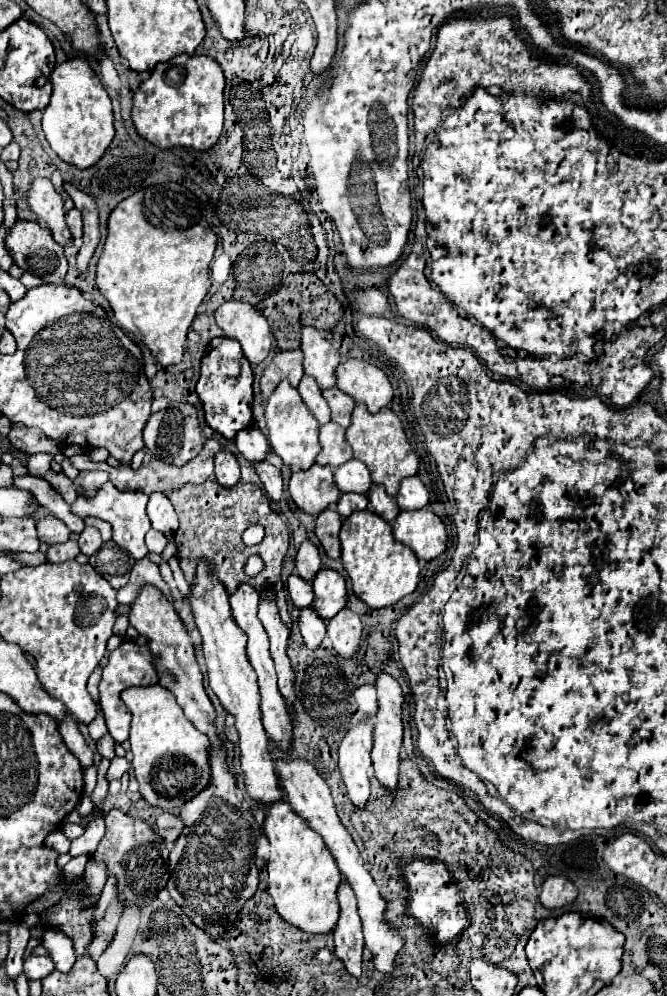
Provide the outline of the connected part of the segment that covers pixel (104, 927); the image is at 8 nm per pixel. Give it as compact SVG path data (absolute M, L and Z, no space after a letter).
M108 876L106 886L100 894L100 902L94 914L94 922L96 922L96 930L94 930L94 940L88 946L88 956L92 956L94 960L100 958L100 954L108 948L108 944L112 942L112 936L116 932L116 924L124 912L124 902L116 896L116 878Z

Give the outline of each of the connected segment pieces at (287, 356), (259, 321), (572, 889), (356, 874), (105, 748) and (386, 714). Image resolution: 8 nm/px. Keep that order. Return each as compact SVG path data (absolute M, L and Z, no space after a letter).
M286 350L286 352L274 354L272 362L262 372L262 378L260 378L262 400L270 398L272 390L276 388L276 384L280 380L286 378L296 388L302 376L304 376L304 370L302 370L302 350Z
M230 300L214 312L216 324L228 338L240 342L244 356L252 366L266 360L272 348L272 332L268 320L248 302Z
M548 876L542 882L542 890L540 890L538 900L544 908L562 908L566 904L572 904L576 896L578 896L578 890L568 878Z
M276 760L276 774L278 778L282 780L282 790L284 790L284 800L288 800L292 804L292 808L304 816L310 824L310 828L314 832L318 832L324 840L324 844L330 848L332 852L332 858L336 860L342 876L348 880L348 884L352 886L354 894L356 894L356 900L358 900L358 910L360 910L360 918L362 918L362 924L364 924L364 940L366 940L366 946L372 950L374 954L374 966L380 970L380 972L392 972L394 968L394 958L398 954L398 950L402 948L404 944L404 938L398 936L396 932L390 932L388 924L384 924L384 908L386 908L386 902L384 898L380 896L380 890L376 886L376 882L372 880L370 872L364 868L364 860L352 840L352 836L348 834L348 830L342 826L338 814L336 814L336 808L334 808L334 800L330 796L330 788L328 784L322 780L322 776L318 774L318 770L306 762L306 760Z
M106 734L102 740L98 740L98 752L108 760L114 758L114 740L110 734Z
M386 672L378 674L374 686L378 692L378 712L376 712L376 724L374 724L372 764L374 764L374 774L380 780L380 784L392 792L398 784L398 762L400 762L400 746L402 746L402 700L404 698L402 698L400 684Z

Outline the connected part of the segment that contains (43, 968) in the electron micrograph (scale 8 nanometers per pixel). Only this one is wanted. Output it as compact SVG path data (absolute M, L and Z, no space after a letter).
M30 956L24 962L24 974L28 980L44 980L54 972L54 962L50 956Z

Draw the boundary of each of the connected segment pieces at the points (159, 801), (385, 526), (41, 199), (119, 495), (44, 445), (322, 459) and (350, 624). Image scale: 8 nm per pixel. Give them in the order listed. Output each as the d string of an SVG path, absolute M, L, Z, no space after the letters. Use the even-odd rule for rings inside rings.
M154 684L146 688L126 688L120 698L132 712L130 746L134 754L134 774L140 784L140 796L150 804L164 810L180 808L186 800L198 794L210 780L208 770L208 736L198 732L184 716L172 692ZM158 758L182 758L158 764Z
M372 484L368 490L368 500L374 512L366 508L366 510L354 512L342 522L342 530L340 530L342 564L346 574L352 580L352 590L358 598L370 608L386 608L402 600L406 594L414 592L420 578L420 568L418 568L416 554L408 546L392 538L390 524L400 512L396 498L388 496L384 488L380 488L380 484Z
M36 178L28 190L28 208L46 224L58 244L70 242L70 230L64 222L64 200L48 178Z
M106 482L104 486L100 486L100 490L96 492L96 496L92 500L78 496L78 500L70 508L80 518L96 516L96 518L112 524L112 540L120 548L126 548L136 560L140 560L148 554L148 548L146 548L146 542L144 542L144 536L150 530L150 518L146 514L146 504L148 504L148 496L144 492L122 492L122 490L116 490L114 484Z
M12 426L8 440L22 452L26 454L38 454L38 452L46 452L46 454L58 454L60 452L60 444L50 440L48 436L42 434L42 430L38 428L20 428L20 426Z
M336 422L320 426L320 448L320 454L316 456L318 464L336 468L352 458L352 448L344 440L344 428L340 428Z
M342 608L332 620L326 620L326 632L332 640L332 648L342 658L350 658L360 644L362 622L352 610Z

